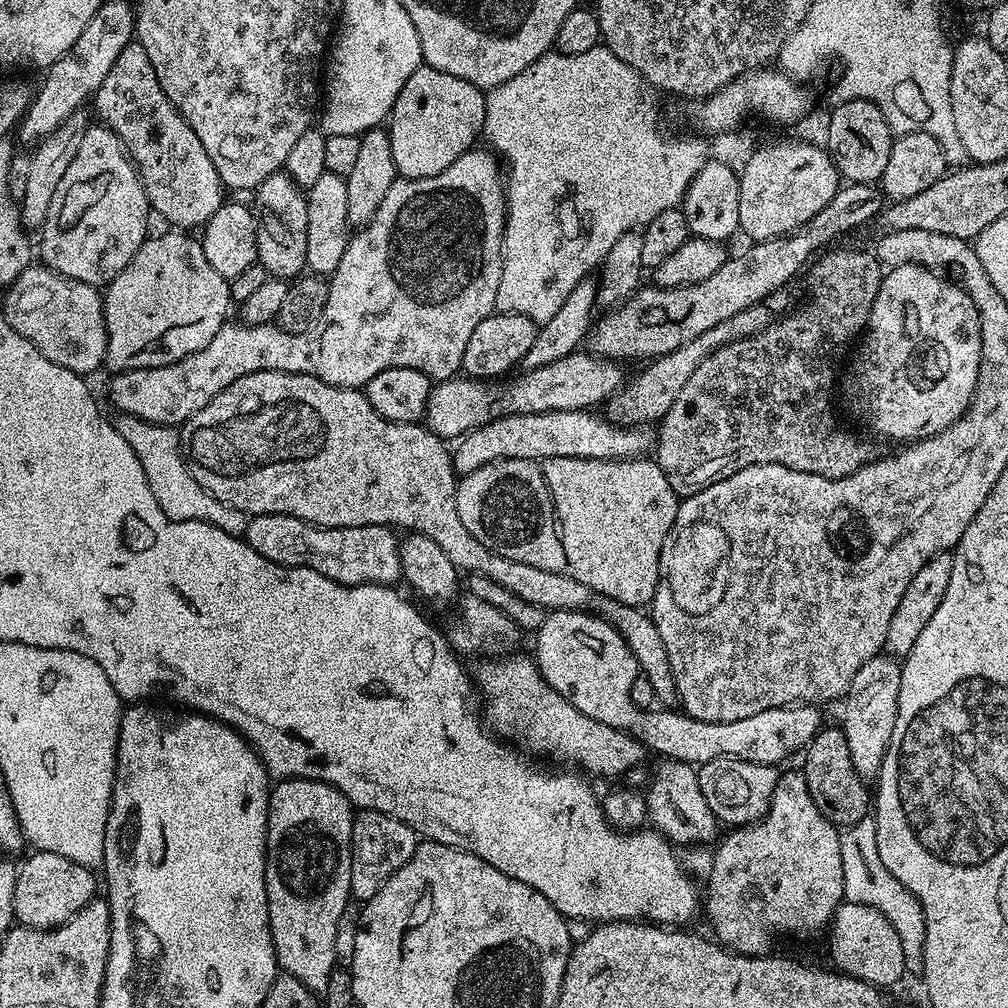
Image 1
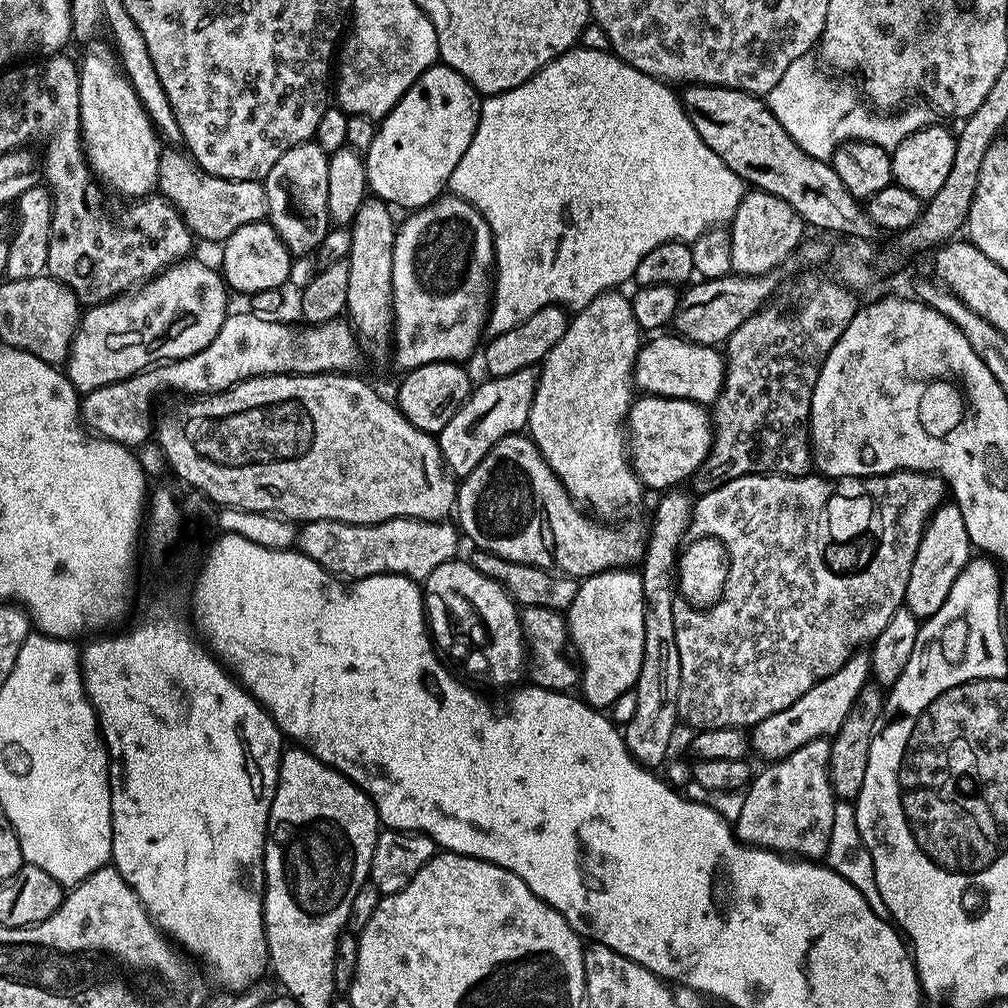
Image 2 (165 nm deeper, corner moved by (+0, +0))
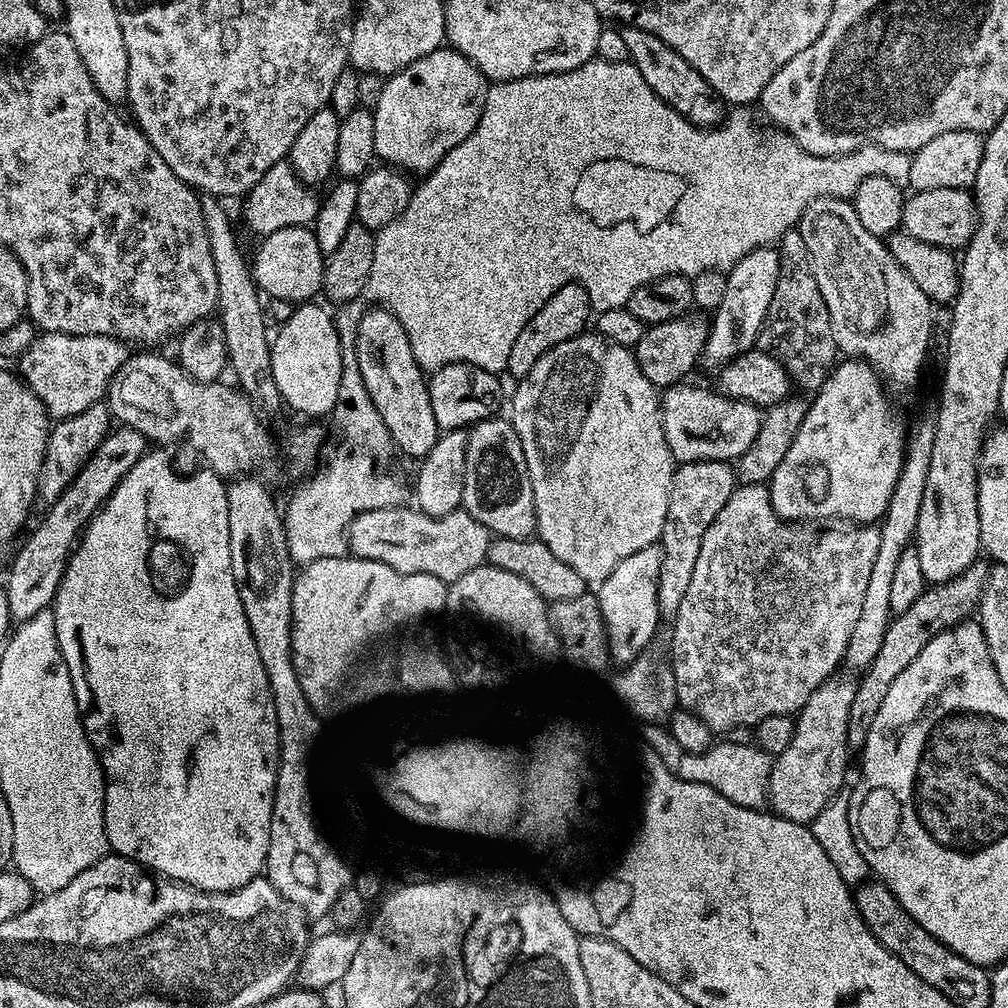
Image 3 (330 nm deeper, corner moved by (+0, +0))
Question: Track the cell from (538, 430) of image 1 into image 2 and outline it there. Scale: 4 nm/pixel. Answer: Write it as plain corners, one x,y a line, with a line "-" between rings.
641,395
633,399
626,421
626,443
632,468
645,489
672,490
695,476
712,449
712,418
703,404
678,398

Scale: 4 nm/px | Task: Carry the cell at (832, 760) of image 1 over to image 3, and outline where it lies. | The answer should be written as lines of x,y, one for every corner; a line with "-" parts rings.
977,558
966,571
950,578
945,584
925,587
918,602
914,602
910,610
893,615
888,621
886,638
882,638
882,647
878,650
874,662
870,662
870,666
863,669
861,676
864,677
859,677
856,686
848,723
849,749
863,749
866,734
870,734
870,725
878,715
878,710
882,707
882,701
886,698
894,678
898,678
898,674
902,674
902,670
906,670
906,666
910,666
910,662
914,662
914,658
922,654
922,646
926,646
926,642
930,642
930,638
936,633
944,632
955,624
961,624
979,609
989,567
987,559

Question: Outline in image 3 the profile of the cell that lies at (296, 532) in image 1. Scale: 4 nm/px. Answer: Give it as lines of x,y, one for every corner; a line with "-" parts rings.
397,506
358,514
346,529
346,539
348,552
353,556
370,562
382,562
390,566
390,570
398,570
402,574
434,574
434,578
451,582
462,578
462,574
470,574
470,570
479,568
487,561
490,533
486,526
482,526
482,522
463,510
445,516
428,516
415,506

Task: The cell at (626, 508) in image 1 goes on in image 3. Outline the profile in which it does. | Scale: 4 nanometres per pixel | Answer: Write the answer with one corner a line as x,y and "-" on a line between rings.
500,419
480,420
467,429
462,508
475,520
482,522
482,526
486,526
493,537
528,538
536,531
536,511
534,490
530,486
530,474
526,470
526,454
522,450
522,442
514,430
511,419

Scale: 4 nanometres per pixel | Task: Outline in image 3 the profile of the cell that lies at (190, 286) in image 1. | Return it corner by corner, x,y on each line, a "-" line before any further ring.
57,332
37,335
31,346
18,358
19,375
44,404
53,421
82,414
90,406
101,403
108,387
128,361
130,348
125,341
109,336
71,336

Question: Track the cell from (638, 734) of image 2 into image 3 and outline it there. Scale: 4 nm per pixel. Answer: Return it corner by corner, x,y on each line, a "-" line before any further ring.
699,460
698,462
690,462
689,464
680,464
677,467
674,478
672,479
672,489
670,490
670,506
666,510
666,526
658,541
662,554
662,570
658,578
658,606
660,607
660,615
664,618
675,618
678,610
682,606
682,598
686,598
686,589
690,586
690,578
694,578
694,562
698,562
698,550
702,546
702,538
706,534
706,530
710,526
710,522
714,522
714,518
718,518
718,513
722,511
722,506
726,506
726,502
730,498
730,494
738,487
738,476
734,471
733,465
726,460

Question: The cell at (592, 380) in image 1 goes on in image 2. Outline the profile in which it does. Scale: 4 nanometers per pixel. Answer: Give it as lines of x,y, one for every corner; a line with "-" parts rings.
668,334
653,335
641,343
640,352
636,355
635,387
650,396
678,398
705,406
715,404
724,388
728,369
725,353
719,347
695,344
678,334
664,335

